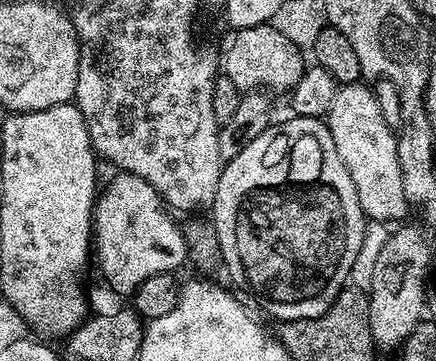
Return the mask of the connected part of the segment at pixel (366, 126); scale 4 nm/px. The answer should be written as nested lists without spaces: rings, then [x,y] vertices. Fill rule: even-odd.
[[[364,82],[337,87],[334,106],[330,106],[326,123],[334,138],[334,146],[338,146],[342,162],[346,162],[346,170],[350,170],[350,178],[354,181],[354,190],[358,190],[358,202],[365,217],[368,220],[385,222],[400,219],[403,221],[403,216],[410,211],[410,205],[402,190],[402,170],[398,166],[396,132],[393,125],[392,128],[388,125],[375,94],[364,85]]]

